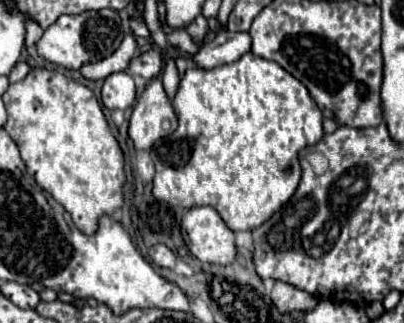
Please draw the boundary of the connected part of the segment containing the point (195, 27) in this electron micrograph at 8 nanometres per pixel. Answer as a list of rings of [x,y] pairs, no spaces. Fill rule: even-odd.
[[[197,16],[185,30],[189,32],[189,36],[191,36],[195,42],[203,42],[203,38],[205,38],[205,34],[207,34],[207,20],[205,20],[203,16]]]

